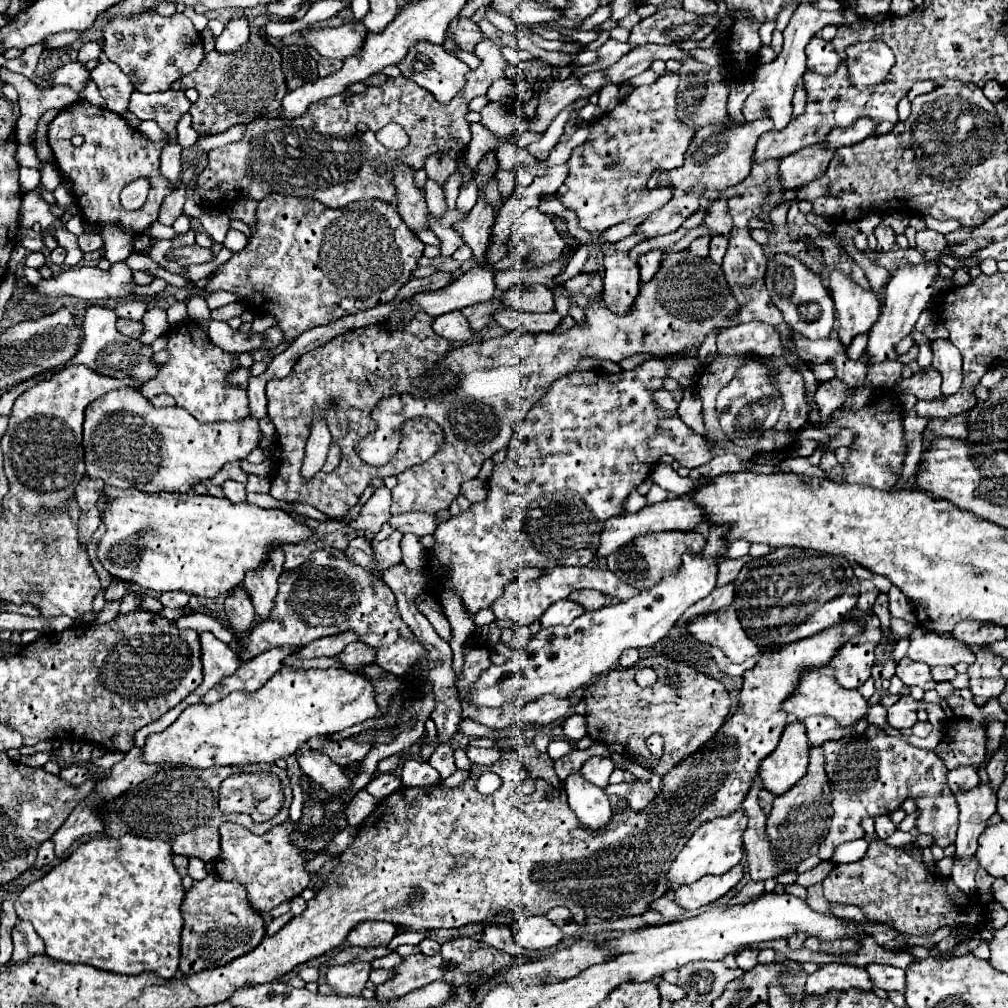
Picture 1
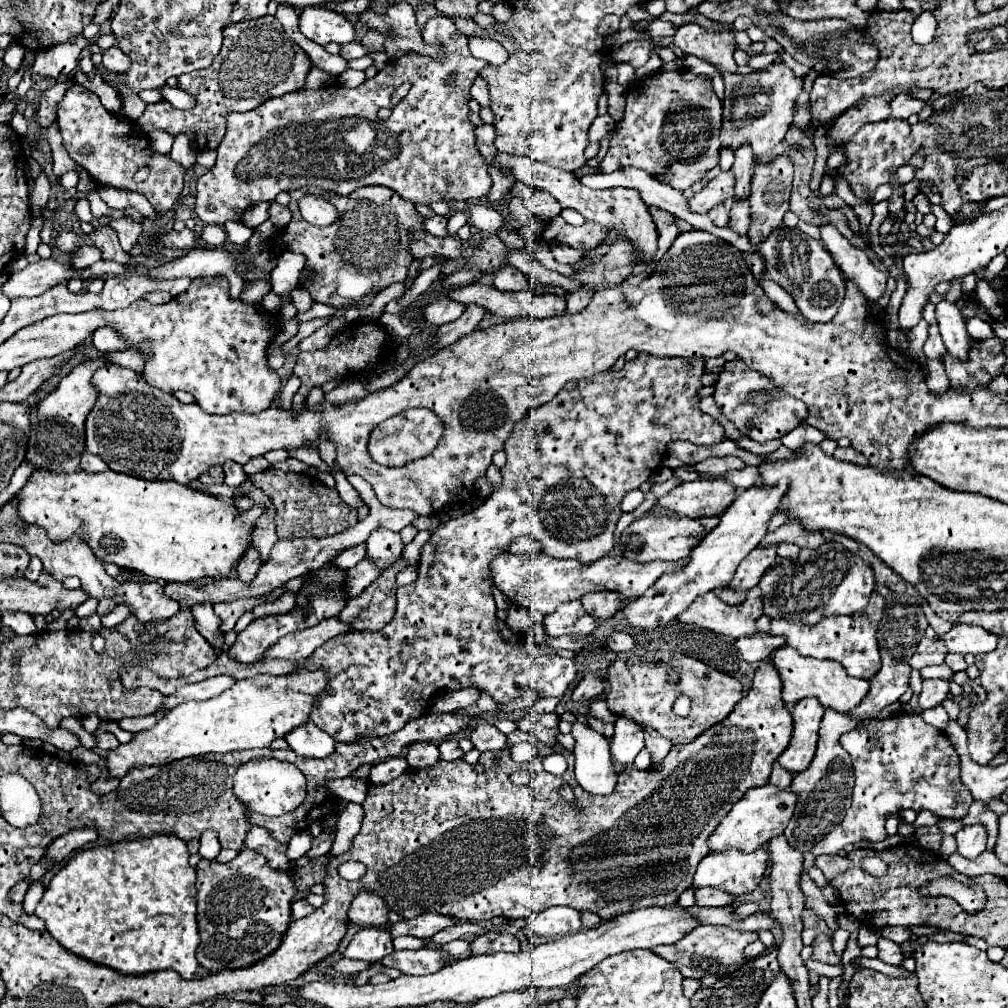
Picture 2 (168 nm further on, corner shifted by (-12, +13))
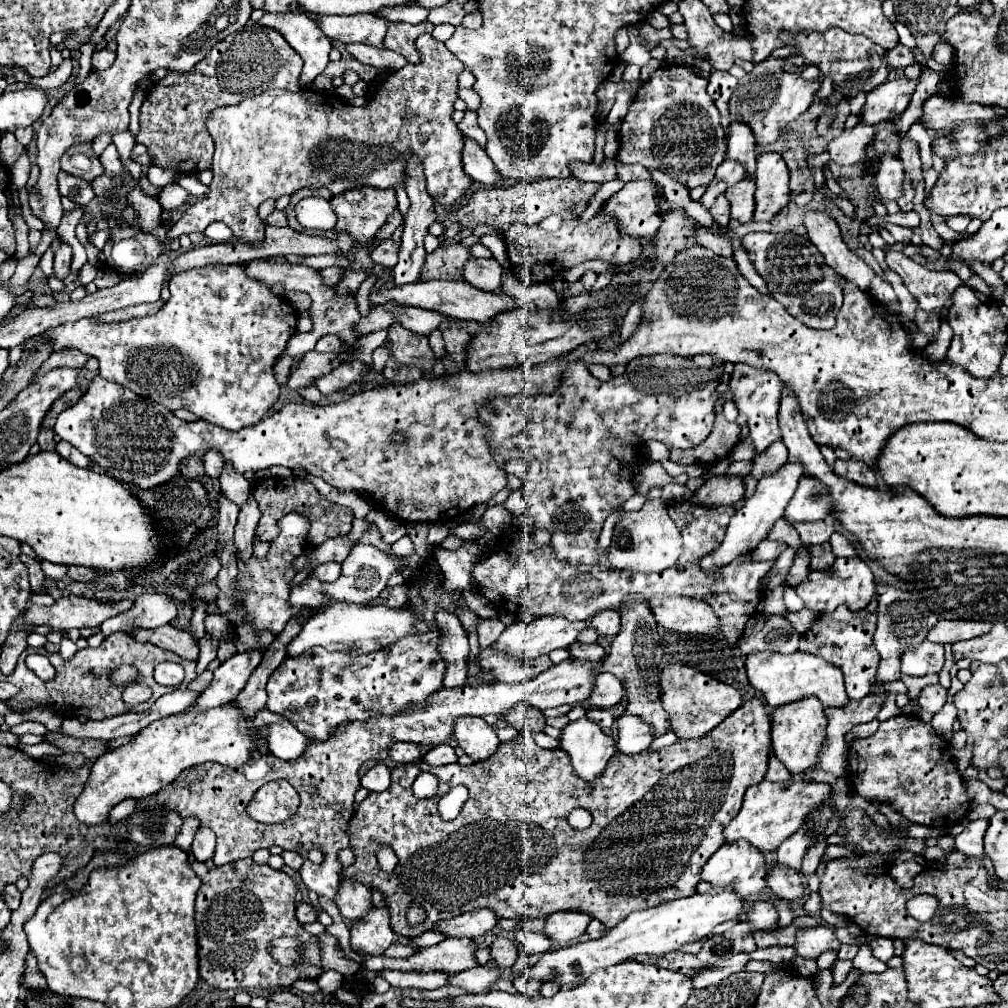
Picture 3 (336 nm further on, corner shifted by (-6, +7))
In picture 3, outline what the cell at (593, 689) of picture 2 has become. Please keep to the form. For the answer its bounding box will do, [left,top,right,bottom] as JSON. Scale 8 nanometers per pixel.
[582,673,624,709]

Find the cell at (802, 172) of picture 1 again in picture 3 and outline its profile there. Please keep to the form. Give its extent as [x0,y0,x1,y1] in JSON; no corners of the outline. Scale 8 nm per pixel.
[862,75,920,125]

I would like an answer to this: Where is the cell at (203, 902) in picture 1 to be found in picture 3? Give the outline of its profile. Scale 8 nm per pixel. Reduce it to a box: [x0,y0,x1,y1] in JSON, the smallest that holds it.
[192,859,324,989]

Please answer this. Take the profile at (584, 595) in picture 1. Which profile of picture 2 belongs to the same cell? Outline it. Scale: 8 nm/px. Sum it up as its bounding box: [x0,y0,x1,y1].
[582,591,620,619]

